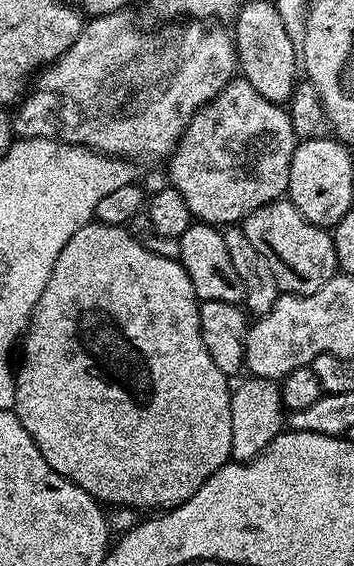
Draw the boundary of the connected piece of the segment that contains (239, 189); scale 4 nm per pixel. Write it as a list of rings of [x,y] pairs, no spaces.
[[[235,78],[199,108],[184,134],[168,157],[170,183],[188,202],[188,210],[195,221],[215,226],[234,226],[246,219],[260,206],[269,204],[279,195],[278,184],[290,183],[290,163],[296,143],[290,113],[283,105],[268,102],[264,94],[256,94],[244,79]]]

